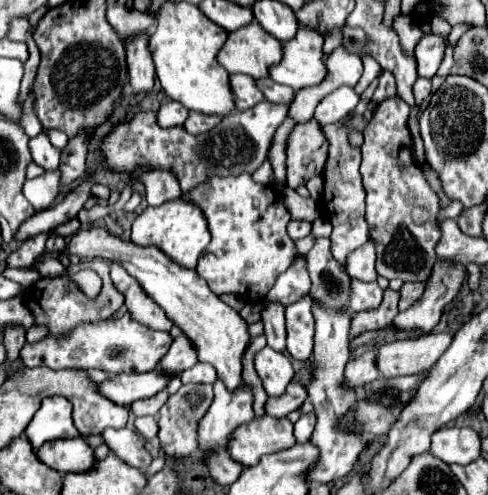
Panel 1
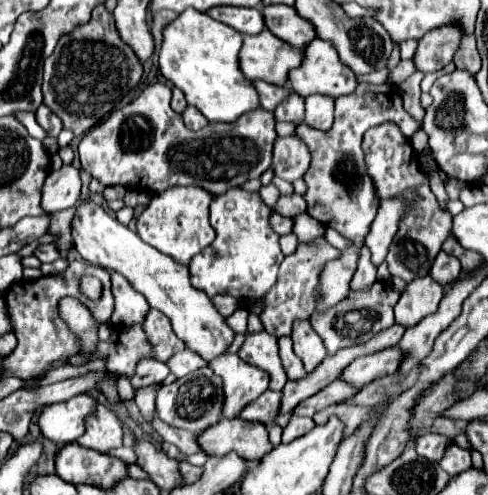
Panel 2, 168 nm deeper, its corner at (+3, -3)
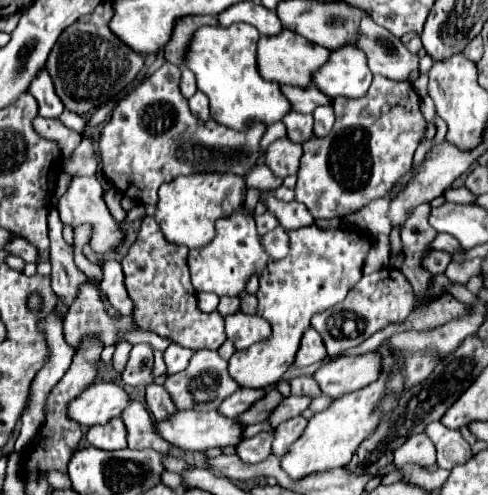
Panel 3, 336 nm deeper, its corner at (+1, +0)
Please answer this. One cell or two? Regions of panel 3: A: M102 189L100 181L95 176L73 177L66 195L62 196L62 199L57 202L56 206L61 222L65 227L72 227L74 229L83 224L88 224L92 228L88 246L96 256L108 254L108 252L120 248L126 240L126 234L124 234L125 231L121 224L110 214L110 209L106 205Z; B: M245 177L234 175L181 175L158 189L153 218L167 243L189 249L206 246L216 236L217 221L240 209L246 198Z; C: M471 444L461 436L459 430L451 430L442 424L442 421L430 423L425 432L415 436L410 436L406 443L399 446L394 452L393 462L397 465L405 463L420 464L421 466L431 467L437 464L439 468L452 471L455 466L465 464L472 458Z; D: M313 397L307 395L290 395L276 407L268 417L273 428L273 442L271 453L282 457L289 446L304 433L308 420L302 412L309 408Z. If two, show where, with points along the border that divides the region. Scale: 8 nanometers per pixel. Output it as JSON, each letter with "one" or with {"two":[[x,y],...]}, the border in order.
{"A":"one","B":"one","C":{"two":[[424,433],[433,443],[437,463]]},"D":{"two":[[300,415],[282,421],[273,429]]}}

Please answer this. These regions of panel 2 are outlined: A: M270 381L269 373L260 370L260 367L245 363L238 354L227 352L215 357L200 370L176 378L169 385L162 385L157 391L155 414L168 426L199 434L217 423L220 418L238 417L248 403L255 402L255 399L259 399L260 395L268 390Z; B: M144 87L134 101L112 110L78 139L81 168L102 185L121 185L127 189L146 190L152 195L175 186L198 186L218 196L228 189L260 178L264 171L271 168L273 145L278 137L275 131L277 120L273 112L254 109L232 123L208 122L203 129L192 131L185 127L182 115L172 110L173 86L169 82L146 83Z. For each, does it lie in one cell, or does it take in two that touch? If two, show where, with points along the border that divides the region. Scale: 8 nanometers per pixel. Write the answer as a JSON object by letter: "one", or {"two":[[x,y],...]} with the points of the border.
{"A":{"two":[[208,363],[222,383],[224,397],[220,412],[221,417]]},"B":"one"}

